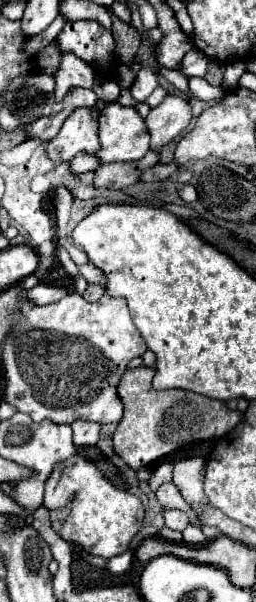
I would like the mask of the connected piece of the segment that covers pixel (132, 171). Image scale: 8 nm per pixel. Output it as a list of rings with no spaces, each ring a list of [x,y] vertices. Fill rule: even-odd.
[[[149,151],[143,159],[135,163],[103,163],[95,171],[93,187],[105,187],[105,189],[125,189],[133,183],[137,183],[137,175],[141,175],[143,169],[149,169],[159,161],[159,153]]]

